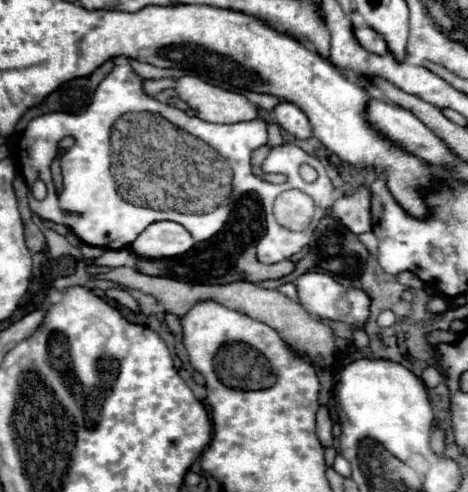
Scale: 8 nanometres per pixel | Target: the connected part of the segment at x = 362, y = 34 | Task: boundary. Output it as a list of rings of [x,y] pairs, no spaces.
[[[367,26],[365,28],[357,28],[355,30],[355,38],[365,50],[369,50],[369,52],[373,52],[377,56],[385,56],[387,54],[387,44],[375,30],[371,30]]]

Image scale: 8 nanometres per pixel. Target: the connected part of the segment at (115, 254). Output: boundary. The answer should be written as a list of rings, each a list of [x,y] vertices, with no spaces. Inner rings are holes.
[[[121,248],[121,250],[105,250],[105,254],[95,258],[93,262],[95,264],[127,264],[127,262],[131,262],[131,254],[125,248]]]

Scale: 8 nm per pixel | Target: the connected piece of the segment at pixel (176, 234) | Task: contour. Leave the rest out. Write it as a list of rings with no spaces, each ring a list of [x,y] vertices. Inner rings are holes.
[[[153,222],[131,244],[139,256],[179,256],[195,244],[193,236],[177,222]]]

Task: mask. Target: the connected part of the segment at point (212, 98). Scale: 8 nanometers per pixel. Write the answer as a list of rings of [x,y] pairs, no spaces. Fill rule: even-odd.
[[[181,76],[173,88],[201,120],[235,124],[257,118],[257,108],[243,94],[217,88],[199,76]]]

